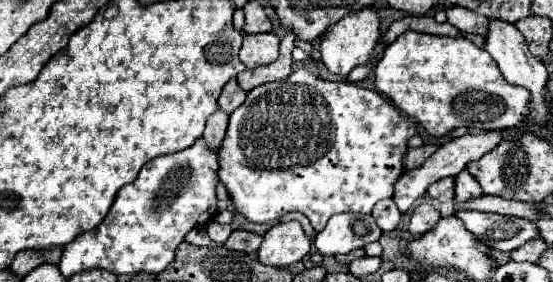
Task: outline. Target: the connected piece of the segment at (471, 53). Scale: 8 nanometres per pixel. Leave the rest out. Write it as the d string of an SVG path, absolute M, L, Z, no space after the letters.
M401 34L375 66L375 86L435 138L461 126L473 132L515 128L529 108L529 92L505 82L489 52L463 36Z

